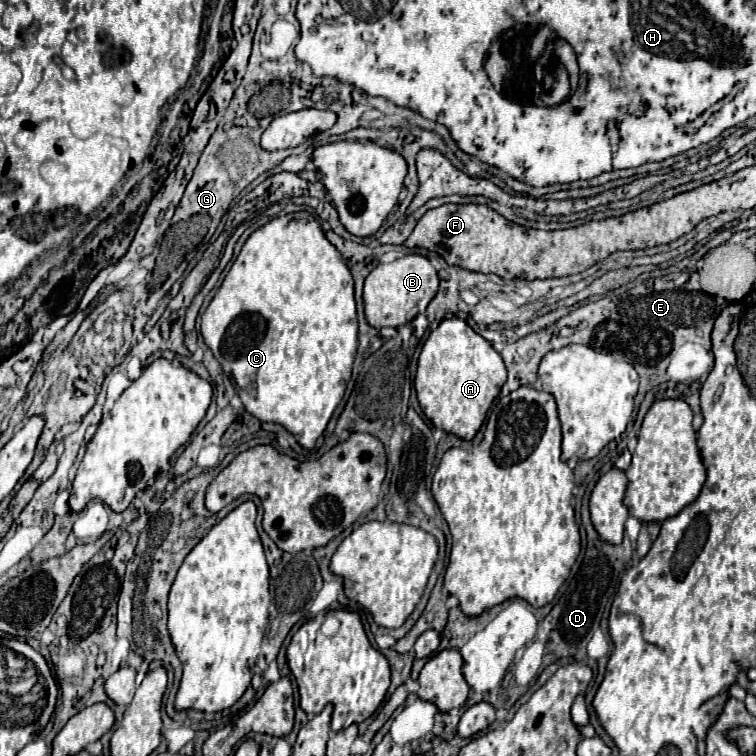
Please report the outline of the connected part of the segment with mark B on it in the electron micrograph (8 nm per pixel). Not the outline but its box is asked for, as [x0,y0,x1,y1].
[364,254,438,328]

